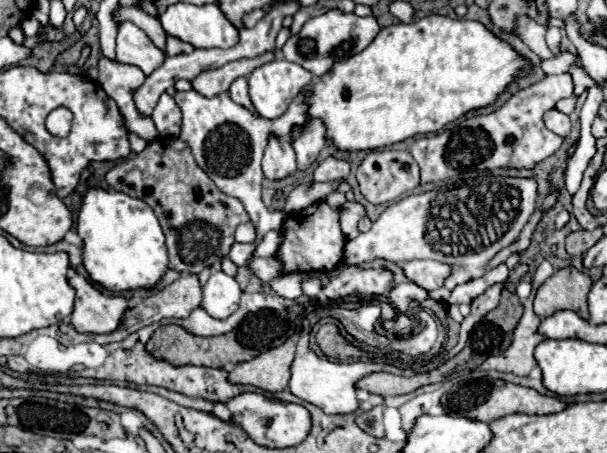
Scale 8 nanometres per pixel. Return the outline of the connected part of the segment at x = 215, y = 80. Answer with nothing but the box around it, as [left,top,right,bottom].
[192,51,274,97]

